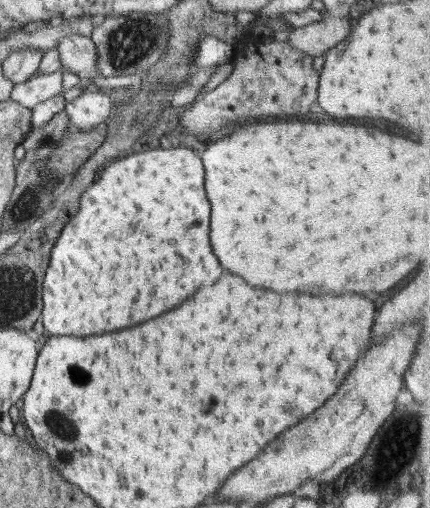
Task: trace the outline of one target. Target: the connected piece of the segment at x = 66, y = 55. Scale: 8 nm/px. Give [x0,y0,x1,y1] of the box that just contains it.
[56,34,99,80]

